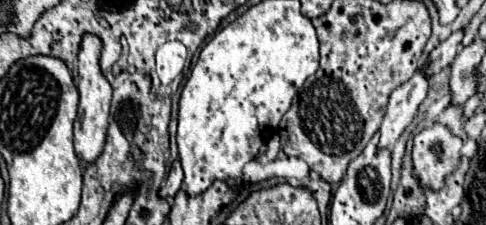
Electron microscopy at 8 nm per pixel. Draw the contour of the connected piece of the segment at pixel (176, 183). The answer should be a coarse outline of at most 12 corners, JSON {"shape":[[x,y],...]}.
{"shape":[[174,161],[158,197],[174,197],[182,187],[184,173]]}

